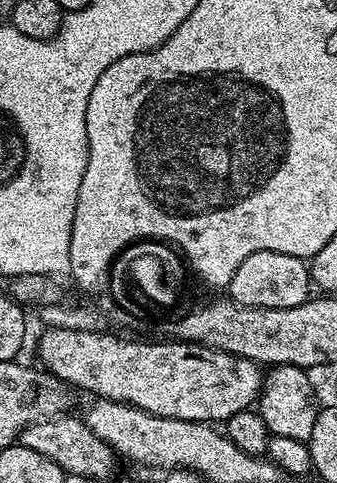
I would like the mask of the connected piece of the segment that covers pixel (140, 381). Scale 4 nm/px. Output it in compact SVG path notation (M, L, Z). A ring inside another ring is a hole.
M52 327L43 330L42 340L38 343L38 355L42 358L41 366L49 371L49 374L61 379L63 383L71 388L79 387L82 391L91 391L91 396L101 399L111 399L112 401L120 401L127 403L133 407L144 409L148 413L152 413L156 417L172 417L180 421L192 421L193 423L208 423L211 425L221 424L228 417L232 417L232 413L240 413L255 406L256 400L262 394L262 380L264 371L257 363L253 363L251 359L237 359L232 353L224 353L215 347L205 347L199 343L184 343L181 341L165 341L166 343L137 343L134 339L121 339L118 335L105 335L102 329L93 331L77 331L76 329L66 329L64 327Z

